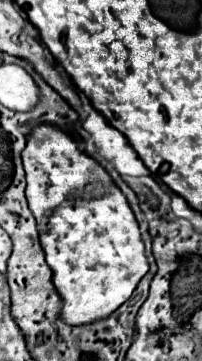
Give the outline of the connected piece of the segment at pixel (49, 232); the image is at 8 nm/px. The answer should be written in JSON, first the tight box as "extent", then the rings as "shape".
{"extent":[22,126,148,324],"shape":[[[36,126],[32,130],[28,144],[22,152],[22,162],[28,182],[28,206],[38,222],[42,250],[46,254],[48,266],[54,272],[54,286],[64,300],[62,320],[66,324],[88,324],[110,316],[120,304],[124,304],[132,296],[134,288],[148,272],[148,260],[144,256],[144,244],[140,238],[138,222],[128,206],[126,196],[94,158],[86,156],[70,136],[52,126]]]}

